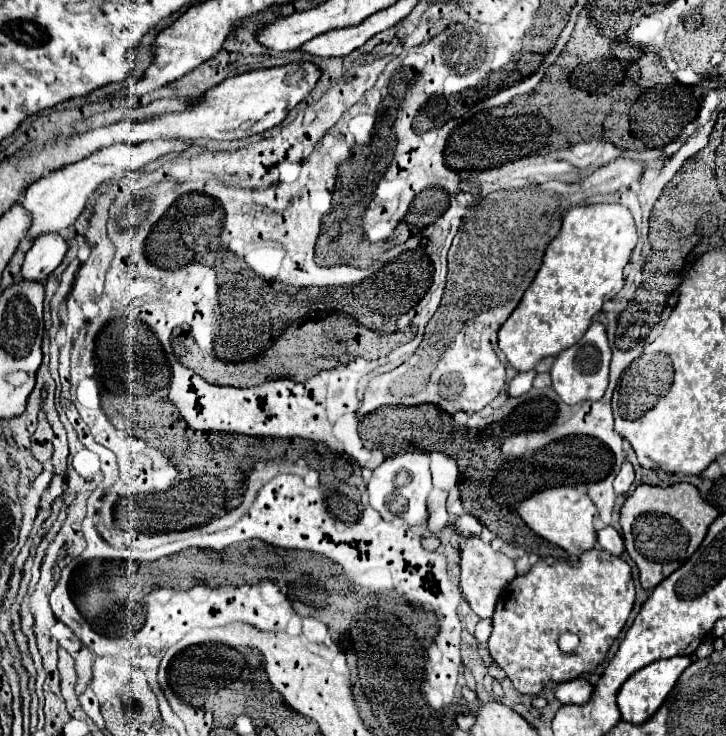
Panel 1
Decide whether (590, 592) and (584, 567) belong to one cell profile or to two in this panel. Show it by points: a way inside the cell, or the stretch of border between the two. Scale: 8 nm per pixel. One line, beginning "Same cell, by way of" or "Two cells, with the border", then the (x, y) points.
Same cell, by way of (589, 580)

